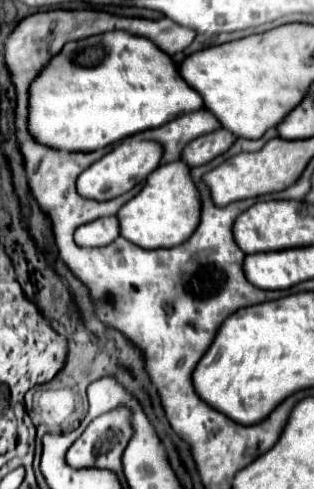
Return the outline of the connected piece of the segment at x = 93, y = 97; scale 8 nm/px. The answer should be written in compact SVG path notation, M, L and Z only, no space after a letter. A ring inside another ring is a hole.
M127 31L67 43L31 83L29 95L31 135L47 147L65 151L103 149L203 107L199 93L183 83L175 61L153 41Z

